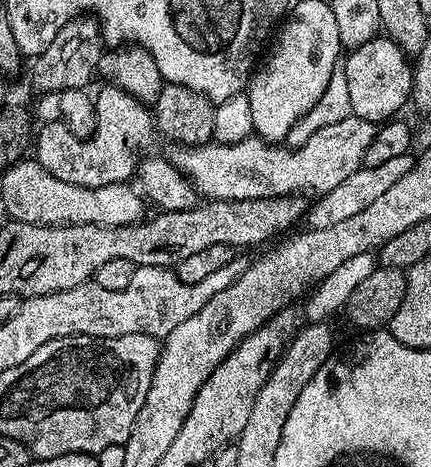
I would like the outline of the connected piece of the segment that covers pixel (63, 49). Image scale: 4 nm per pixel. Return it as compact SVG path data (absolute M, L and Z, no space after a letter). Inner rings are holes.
M92 16L72 18L59 32L55 32L55 40L43 48L32 59L33 62L33 86L38 95L52 94L74 88L85 88L89 81L95 78L99 68L101 55L105 53L107 43L101 36L101 25Z

